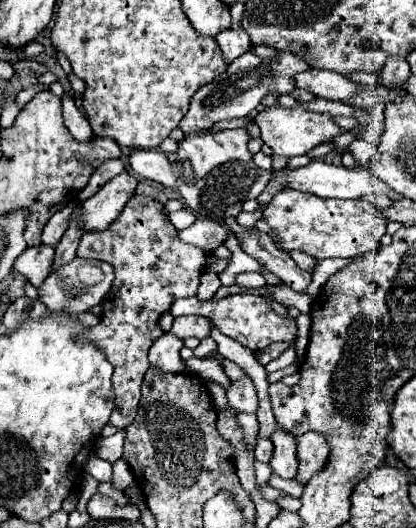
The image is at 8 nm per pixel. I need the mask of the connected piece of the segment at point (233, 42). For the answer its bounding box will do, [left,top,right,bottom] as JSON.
[215,29,251,65]

